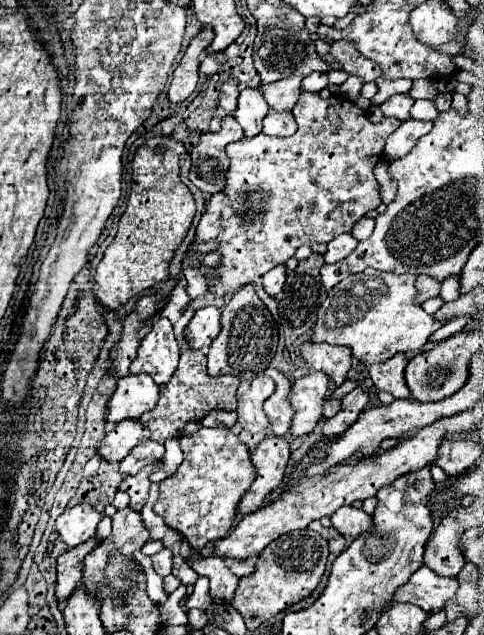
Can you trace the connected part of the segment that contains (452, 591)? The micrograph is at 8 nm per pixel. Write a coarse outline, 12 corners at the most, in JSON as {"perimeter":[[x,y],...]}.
{"perimeter":[[420,567],[394,601],[440,611],[456,595],[456,577]]}

